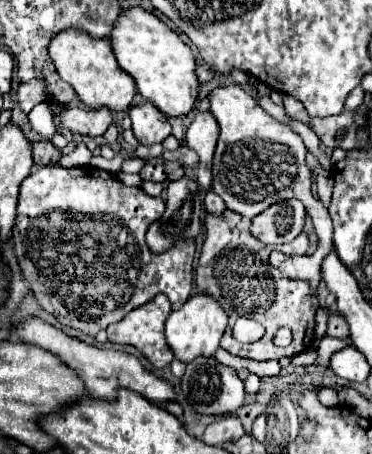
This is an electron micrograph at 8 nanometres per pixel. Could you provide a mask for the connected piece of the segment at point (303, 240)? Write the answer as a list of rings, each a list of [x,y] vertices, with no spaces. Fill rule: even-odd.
[[[300,234],[300,236],[290,244],[292,250],[288,250],[288,254],[292,254],[292,256],[304,256],[304,254],[308,252],[308,246],[310,246],[308,236],[306,236],[306,234]]]

